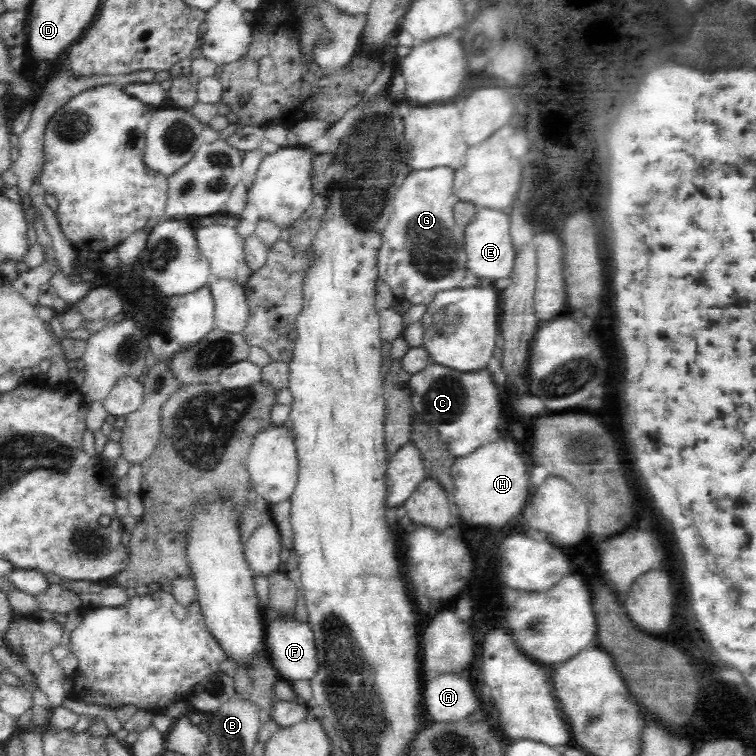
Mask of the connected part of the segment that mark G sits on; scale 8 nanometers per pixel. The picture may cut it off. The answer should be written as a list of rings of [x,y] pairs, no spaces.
[[[438,166],[432,169],[411,170],[394,196],[394,212],[382,230],[382,244],[376,256],[379,277],[390,286],[395,297],[402,297],[411,304],[425,304],[426,307],[441,290],[458,288],[464,280],[467,266],[465,248],[465,227],[455,221],[452,214],[458,197],[453,191],[455,169]]]

